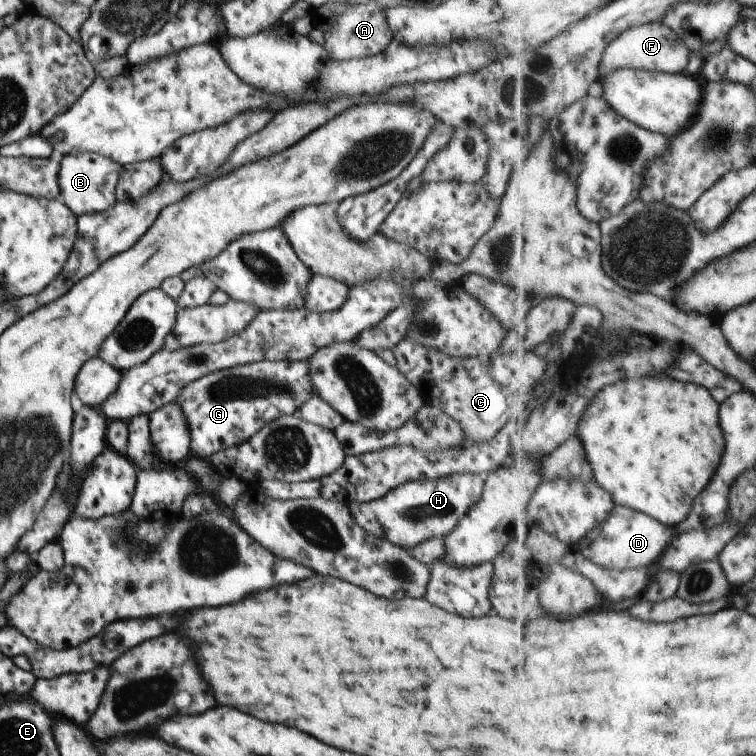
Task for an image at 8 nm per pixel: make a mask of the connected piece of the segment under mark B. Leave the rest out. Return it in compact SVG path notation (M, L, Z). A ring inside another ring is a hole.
M80 152L63 156L60 162L60 200L62 200L76 216L106 212L116 204L115 188L120 180L124 166L98 153Z

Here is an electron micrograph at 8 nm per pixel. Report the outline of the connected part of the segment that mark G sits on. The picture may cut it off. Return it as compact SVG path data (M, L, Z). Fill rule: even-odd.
M268 360L252 364L235 366L226 370L213 372L191 382L178 394L175 404L180 406L186 426L190 430L190 454L198 458L209 459L224 448L240 446L254 436L265 424L282 415L297 414L300 406L308 402L314 393L310 380L310 360Z

